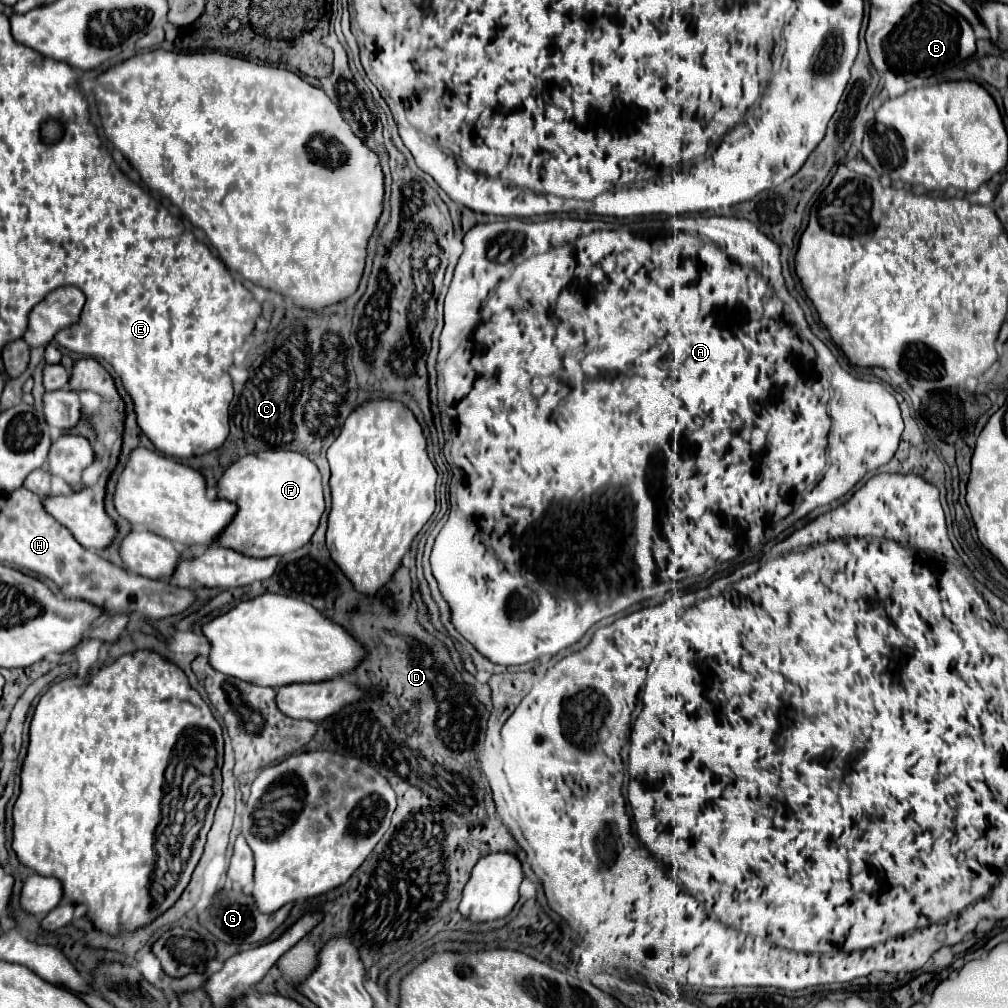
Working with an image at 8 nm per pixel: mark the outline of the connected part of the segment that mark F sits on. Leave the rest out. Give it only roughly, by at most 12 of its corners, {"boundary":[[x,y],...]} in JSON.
{"boundary":[[291,450],[239,458],[217,498],[237,504],[217,542],[251,558],[311,540],[317,466]]}

